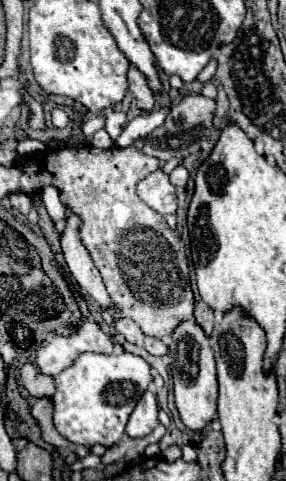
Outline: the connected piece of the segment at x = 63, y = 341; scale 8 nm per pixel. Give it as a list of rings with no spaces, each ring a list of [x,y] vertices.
[[[88,318],[80,322],[72,334],[50,338],[50,342],[46,342],[38,350],[36,364],[42,374],[56,376],[84,352],[112,354],[112,350],[114,350],[112,338],[104,334],[92,318]]]

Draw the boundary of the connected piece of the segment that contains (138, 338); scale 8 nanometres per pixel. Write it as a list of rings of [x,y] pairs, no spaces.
[[[122,318],[122,320],[114,322],[114,326],[116,326],[116,332],[120,332],[128,342],[132,342],[132,344],[136,344],[136,346],[142,346],[144,334],[142,334],[142,330],[140,330],[132,320]]]

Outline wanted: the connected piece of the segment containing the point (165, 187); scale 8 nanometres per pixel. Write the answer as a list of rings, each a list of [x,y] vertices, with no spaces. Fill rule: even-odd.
[[[162,170],[148,174],[138,184],[138,196],[162,216],[176,212],[176,188],[170,184],[168,176]]]

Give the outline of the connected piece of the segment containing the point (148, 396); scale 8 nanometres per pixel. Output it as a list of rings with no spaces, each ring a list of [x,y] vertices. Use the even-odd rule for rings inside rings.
[[[146,390],[136,404],[134,412],[130,414],[130,420],[126,424],[126,434],[132,438],[144,438],[158,426],[158,404],[156,396]]]

